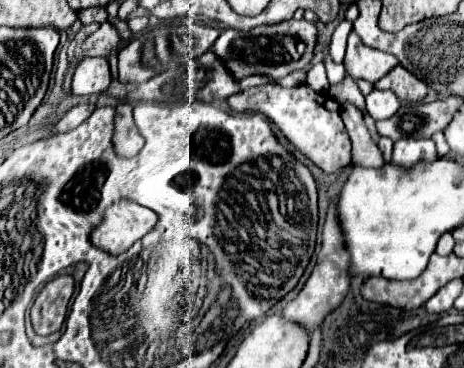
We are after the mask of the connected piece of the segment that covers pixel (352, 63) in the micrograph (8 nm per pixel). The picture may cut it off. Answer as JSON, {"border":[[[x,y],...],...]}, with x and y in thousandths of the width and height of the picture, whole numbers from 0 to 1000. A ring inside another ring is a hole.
{"border":[[[756,87],[748,106],[739,174],[765,217],[782,212],[804,228],[817,212],[825,212],[838,190],[847,190],[860,168],[851,152],[787,125],[778,103],[765,87]]]}

